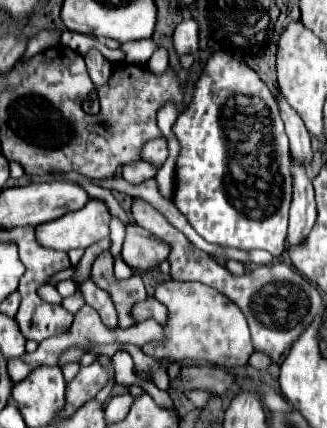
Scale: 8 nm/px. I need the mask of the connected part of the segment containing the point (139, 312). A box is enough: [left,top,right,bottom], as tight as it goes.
[132,298,168,326]

